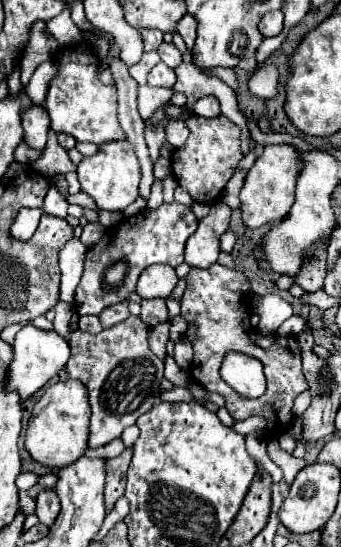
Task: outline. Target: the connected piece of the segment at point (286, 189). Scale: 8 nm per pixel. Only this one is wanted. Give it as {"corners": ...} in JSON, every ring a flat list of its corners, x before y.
{"corners":[[274,144,264,146,262,156,258,156,256,164,246,174,244,186,240,190,240,210,242,210,242,222,248,228,260,228,268,224,268,220,282,220,292,202,294,202,294,190,296,190,296,176,298,176,300,164,296,160,296,152,286,144]]}

